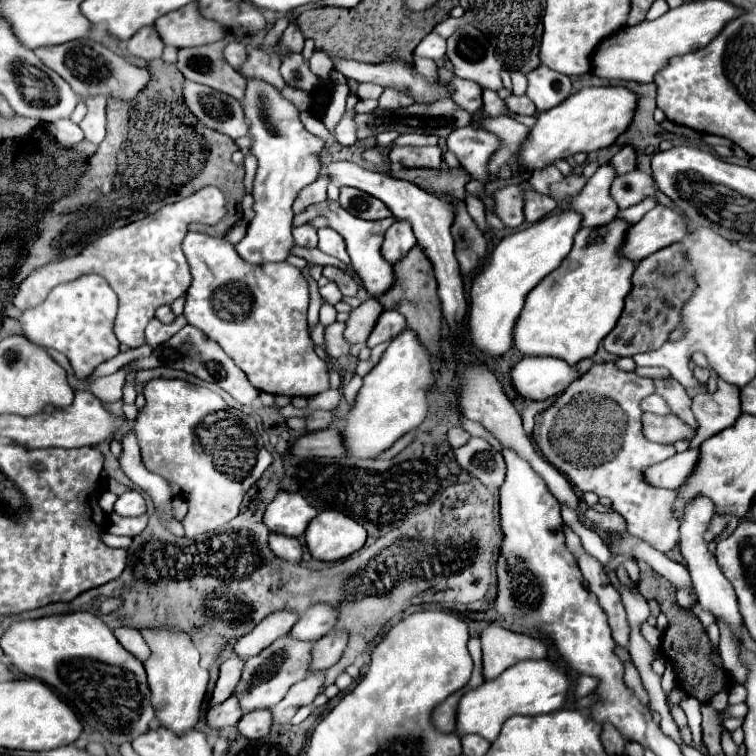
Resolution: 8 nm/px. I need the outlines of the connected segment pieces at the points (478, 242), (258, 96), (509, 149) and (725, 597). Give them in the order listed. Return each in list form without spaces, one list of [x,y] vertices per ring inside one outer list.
[[[449,201],[457,209],[453,219],[453,239],[455,239],[455,257],[463,273],[471,273],[479,267],[487,255],[487,243],[471,215],[467,213],[465,201]]]
[[[247,79],[245,91],[245,117],[251,121],[251,139],[253,139],[253,153],[259,159],[259,169],[253,181],[253,211],[255,217],[247,227],[247,235],[235,245],[239,257],[249,261],[251,265],[263,263],[279,263],[285,261],[289,249],[293,245],[291,237],[291,221],[293,211],[291,205],[297,193],[311,185],[319,175],[319,155],[325,147],[325,141],[317,135],[309,133],[297,121],[297,109],[281,97],[281,93],[263,81]]]
[[[483,111],[473,115],[473,123],[479,123],[483,129],[491,131],[493,135],[501,137],[501,149],[493,155],[493,161],[489,161],[489,173],[497,173],[501,165],[519,165],[517,161],[517,149],[523,143],[523,139],[529,133],[529,127],[517,123],[511,117],[487,117]]]
[[[699,497],[699,499],[695,499],[687,505],[685,515],[681,519],[681,555],[685,559],[685,565],[687,565],[689,573],[691,573],[691,579],[693,579],[693,585],[695,585],[701,607],[711,611],[715,617],[721,617],[723,621],[727,621],[729,627],[733,629],[735,637],[739,639],[739,627],[743,625],[743,619],[741,619],[739,607],[737,607],[735,591],[733,591],[731,583],[725,579],[725,575],[721,573],[715,557],[707,551],[707,545],[703,541],[703,533],[707,531],[713,515],[715,515],[715,505],[705,497]]]

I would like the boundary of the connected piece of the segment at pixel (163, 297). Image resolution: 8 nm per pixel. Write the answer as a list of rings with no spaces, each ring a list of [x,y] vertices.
[[[203,187],[193,195],[161,207],[157,213],[129,223],[119,229],[111,229],[109,233],[97,237],[89,243],[81,253],[47,263],[35,269],[17,289],[17,297],[13,305],[25,311],[29,307],[39,305],[47,293],[61,283],[75,281],[77,277],[95,273],[109,281],[119,297],[119,311],[115,317],[115,335],[121,345],[141,347],[145,343],[145,327],[153,319],[155,309],[161,305],[171,305],[175,299],[187,293],[191,285],[191,273],[187,259],[181,251],[181,241],[187,233],[189,223],[207,223],[215,225],[225,215],[225,197],[217,187]]]

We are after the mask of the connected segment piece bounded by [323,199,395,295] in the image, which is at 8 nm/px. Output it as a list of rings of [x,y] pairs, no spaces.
[[[329,201],[329,207],[325,209],[323,217],[327,219],[327,225],[341,233],[345,245],[347,245],[347,253],[351,257],[351,267],[353,271],[357,273],[363,289],[369,293],[369,295],[377,295],[377,293],[383,293],[391,287],[393,283],[393,265],[389,261],[385,261],[381,257],[381,243],[383,243],[383,235],[385,231],[393,225],[393,217],[387,217],[387,219],[379,219],[379,221],[365,221],[365,219],[359,219],[359,217],[353,217],[349,215],[345,209],[341,209],[335,201]]]

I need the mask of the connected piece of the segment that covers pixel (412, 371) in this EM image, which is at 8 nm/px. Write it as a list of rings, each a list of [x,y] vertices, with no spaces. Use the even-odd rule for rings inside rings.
[[[411,329],[403,331],[389,343],[381,361],[363,377],[363,387],[345,415],[345,425],[341,429],[345,455],[373,459],[393,447],[393,443],[399,441],[405,433],[421,425],[429,409],[425,393],[431,383],[433,369],[427,351],[421,347],[417,335]]]

